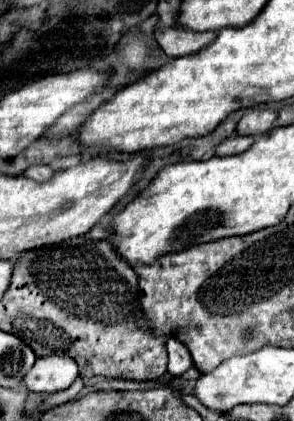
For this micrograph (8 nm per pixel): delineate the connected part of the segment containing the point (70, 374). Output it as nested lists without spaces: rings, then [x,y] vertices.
[[[51,354],[45,358],[37,358],[37,362],[33,364],[33,370],[25,374],[23,384],[29,392],[53,394],[69,388],[77,376],[79,376],[79,370],[73,358]]]

